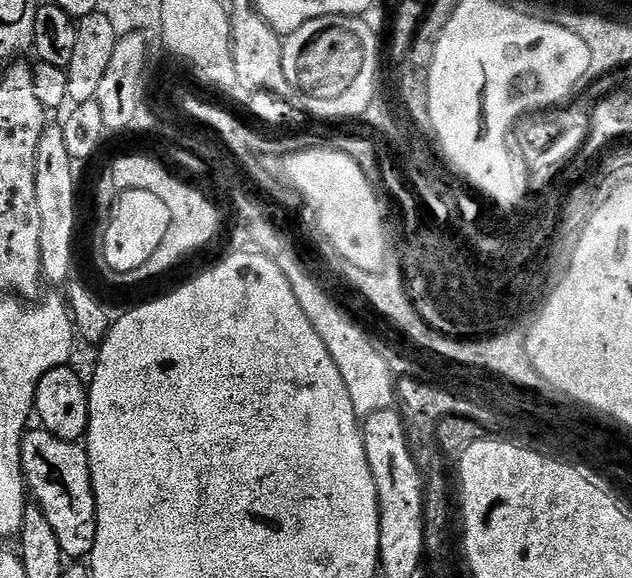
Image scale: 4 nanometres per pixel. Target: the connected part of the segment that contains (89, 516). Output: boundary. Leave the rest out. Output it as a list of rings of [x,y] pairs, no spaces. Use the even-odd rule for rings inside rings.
[[[32,428],[20,441],[20,463],[31,497],[44,514],[51,530],[51,537],[54,540],[56,537],[56,542],[60,545],[59,553],[64,553],[68,558],[87,559],[92,553],[96,539],[96,497],[92,491],[92,473],[87,449],[80,442],[67,442],[51,434],[49,430]]]

